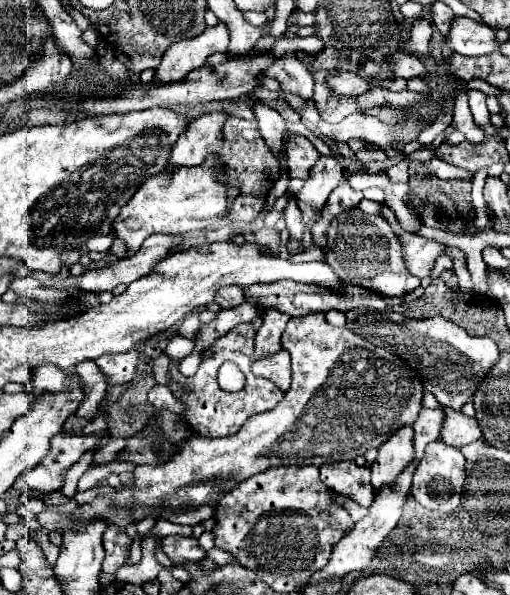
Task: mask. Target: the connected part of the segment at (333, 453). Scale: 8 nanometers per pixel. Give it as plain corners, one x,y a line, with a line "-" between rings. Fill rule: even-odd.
314,312
302,318
290,318
280,342
282,348
288,350
292,356
292,384
282,402
276,404
276,408
264,414
254,414
234,436
194,436
186,440
186,444
180,448
180,454
176,454
172,462
164,462
164,466
136,466
132,486
122,486
108,494
98,494
92,502
78,506
76,512
68,514
66,518
78,518
82,522
104,520
106,524
126,528
128,524
138,524
142,518
154,516
156,520
170,520
174,524
194,526
212,518
218,500
238,482
258,472
286,466
292,458
308,460
320,456
354,460
356,456
362,456
368,448
378,448
380,444
384,444
396,430
400,430
400,426
414,426
422,406
424,384
420,382
420,376
390,350
372,344
370,340
354,334
348,328
334,328
326,322
322,312
-
194,488
200,488
208,498
190,498
190,490

